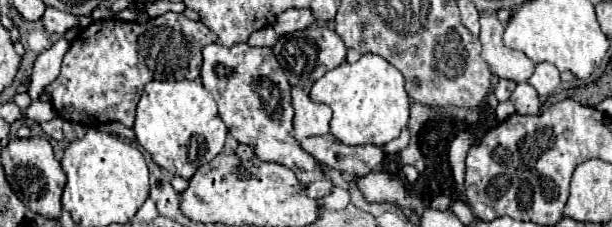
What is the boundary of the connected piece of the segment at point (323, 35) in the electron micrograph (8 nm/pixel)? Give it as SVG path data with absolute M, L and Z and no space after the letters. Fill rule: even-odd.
M313 24L305 30L281 36L277 40L277 44L273 46L273 54L277 56L279 64L283 66L283 70L287 72L287 80L291 86L301 86L305 92L309 92L311 84L317 82L327 70L333 70L337 66L341 66L345 62L345 44L343 40L337 36L337 32L329 30L323 24Z

